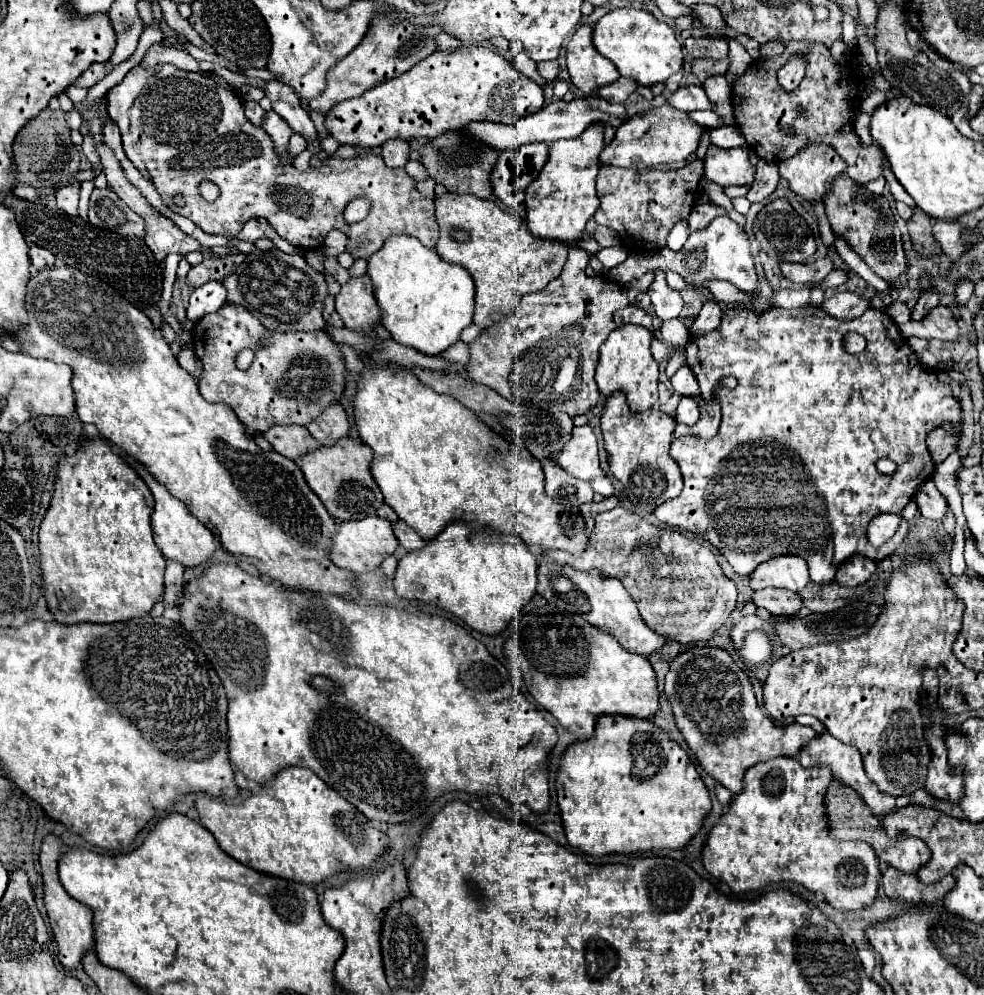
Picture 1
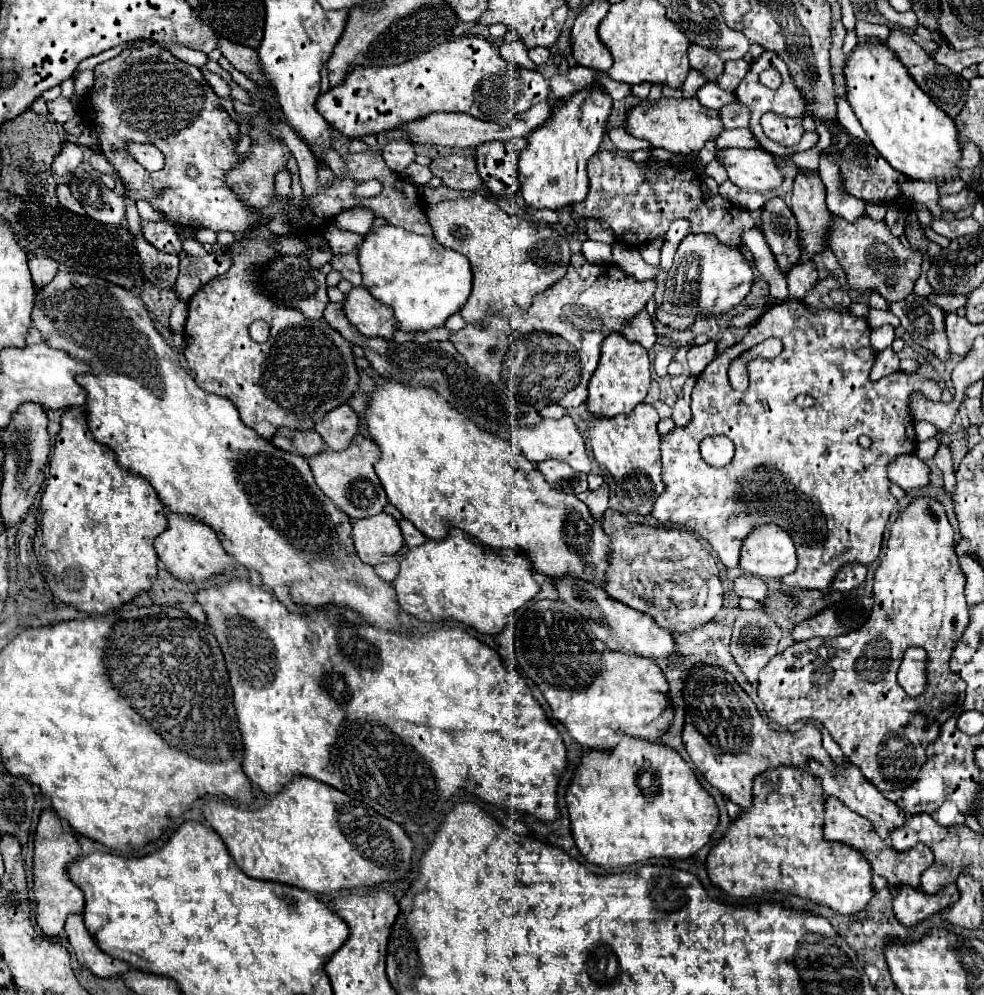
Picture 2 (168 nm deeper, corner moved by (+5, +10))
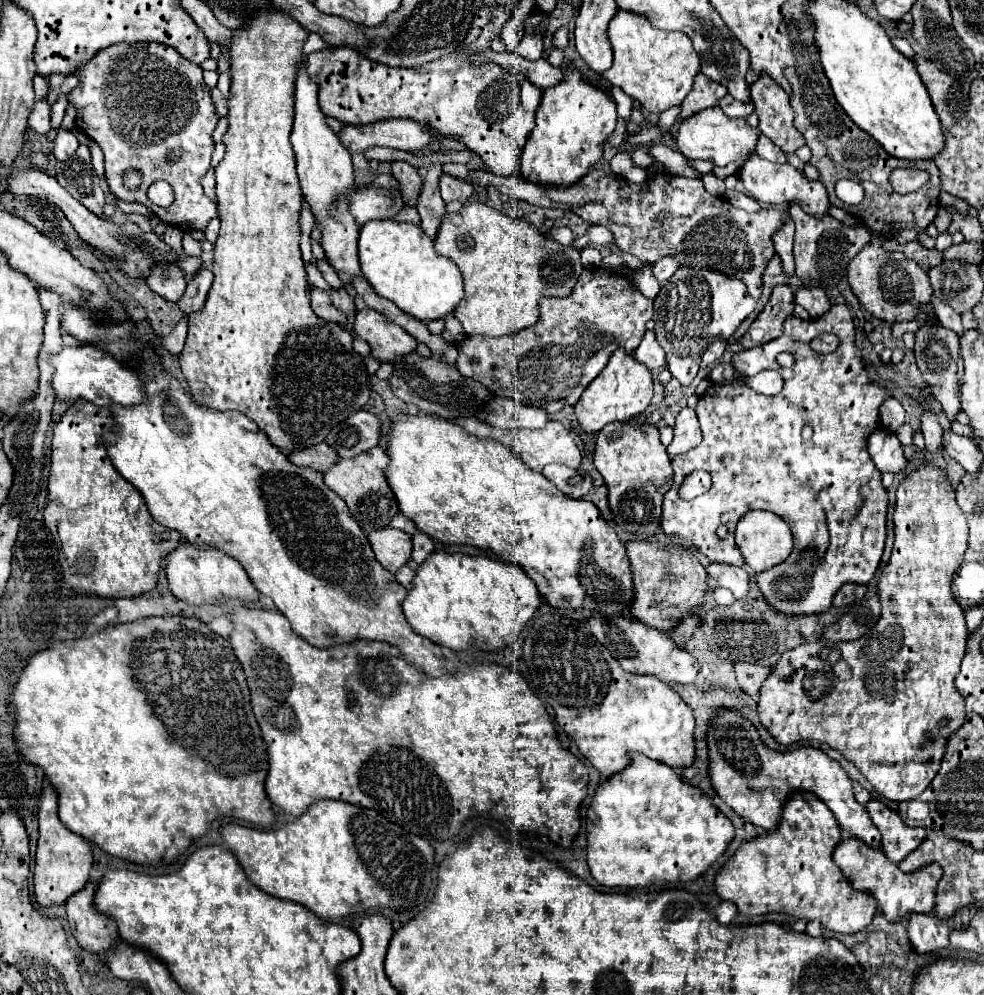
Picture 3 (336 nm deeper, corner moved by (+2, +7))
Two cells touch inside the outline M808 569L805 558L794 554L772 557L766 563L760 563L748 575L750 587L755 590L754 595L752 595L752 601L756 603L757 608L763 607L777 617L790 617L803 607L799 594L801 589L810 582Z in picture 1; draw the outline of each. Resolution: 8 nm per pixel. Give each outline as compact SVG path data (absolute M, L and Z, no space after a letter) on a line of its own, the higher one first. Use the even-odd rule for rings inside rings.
M798 555L772 557L748 575L750 587L754 590L775 587L800 593L810 582L808 569L805 558Z
M767 587L767 589L755 590L752 601L756 603L757 608L763 607L777 617L790 617L803 607L799 594L788 589Z

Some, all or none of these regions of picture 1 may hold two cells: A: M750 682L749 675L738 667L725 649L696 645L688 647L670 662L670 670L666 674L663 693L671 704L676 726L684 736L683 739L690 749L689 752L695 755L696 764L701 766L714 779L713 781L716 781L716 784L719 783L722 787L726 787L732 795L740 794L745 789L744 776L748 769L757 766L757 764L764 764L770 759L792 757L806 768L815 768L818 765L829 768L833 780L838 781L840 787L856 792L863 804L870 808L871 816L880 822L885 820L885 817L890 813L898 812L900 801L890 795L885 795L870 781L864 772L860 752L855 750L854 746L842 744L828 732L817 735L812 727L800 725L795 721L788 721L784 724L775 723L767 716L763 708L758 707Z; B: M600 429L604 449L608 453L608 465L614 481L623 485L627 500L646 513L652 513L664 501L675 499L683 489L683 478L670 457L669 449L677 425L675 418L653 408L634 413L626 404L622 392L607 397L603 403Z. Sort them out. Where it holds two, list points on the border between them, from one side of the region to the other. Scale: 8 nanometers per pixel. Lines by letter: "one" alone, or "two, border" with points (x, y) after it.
A: two, border (817, 736), (805, 746), (796, 757)
B: one

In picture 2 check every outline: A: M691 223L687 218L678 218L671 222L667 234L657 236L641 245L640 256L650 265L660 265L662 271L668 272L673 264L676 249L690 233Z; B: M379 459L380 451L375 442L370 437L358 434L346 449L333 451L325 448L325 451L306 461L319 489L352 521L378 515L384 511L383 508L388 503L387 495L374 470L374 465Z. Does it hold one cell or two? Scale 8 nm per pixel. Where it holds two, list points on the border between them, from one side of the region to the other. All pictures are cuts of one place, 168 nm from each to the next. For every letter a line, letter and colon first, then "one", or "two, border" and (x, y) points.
A: two, border (665, 235), (659, 251), (660, 264)
B: one

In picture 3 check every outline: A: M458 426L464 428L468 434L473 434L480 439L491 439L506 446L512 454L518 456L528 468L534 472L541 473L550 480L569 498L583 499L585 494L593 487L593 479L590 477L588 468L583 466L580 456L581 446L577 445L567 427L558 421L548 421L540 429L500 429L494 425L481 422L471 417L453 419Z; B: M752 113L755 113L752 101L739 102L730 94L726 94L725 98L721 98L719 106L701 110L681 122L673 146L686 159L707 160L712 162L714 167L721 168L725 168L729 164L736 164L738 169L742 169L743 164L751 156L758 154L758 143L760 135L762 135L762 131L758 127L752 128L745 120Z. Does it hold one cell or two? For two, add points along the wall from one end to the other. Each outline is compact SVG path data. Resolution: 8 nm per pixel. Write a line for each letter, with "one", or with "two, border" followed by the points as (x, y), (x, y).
A: two, border (582, 466), (573, 468), (552, 462), (548, 463), (541, 472)
B: two, border (719, 106), (728, 116), (744, 119)

